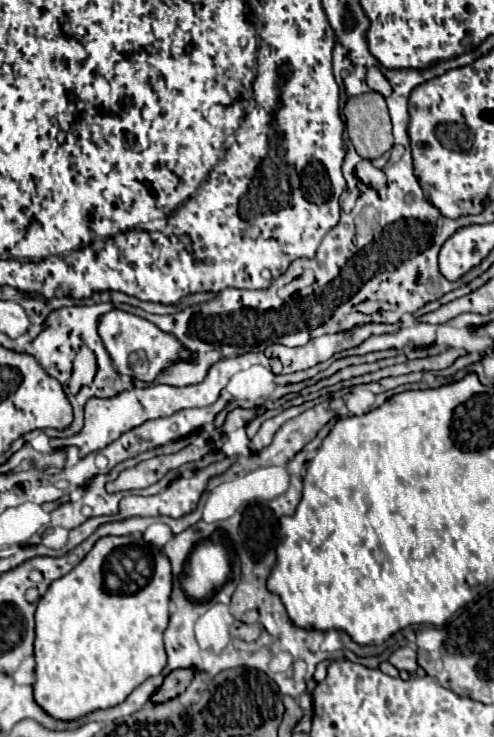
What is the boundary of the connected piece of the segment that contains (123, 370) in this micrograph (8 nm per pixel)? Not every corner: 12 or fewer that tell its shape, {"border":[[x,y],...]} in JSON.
{"border":[[130,312],[100,316],[98,334],[120,374],[152,382],[192,356]]}

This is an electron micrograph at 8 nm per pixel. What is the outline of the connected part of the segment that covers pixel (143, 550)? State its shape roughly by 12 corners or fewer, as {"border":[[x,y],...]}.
{"border":[[100,538],[38,602],[36,702],[124,702],[166,666],[172,568]]}

